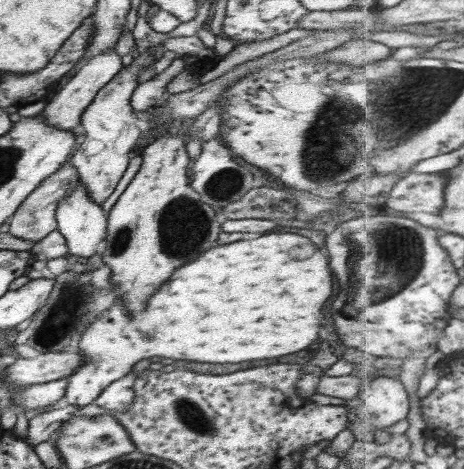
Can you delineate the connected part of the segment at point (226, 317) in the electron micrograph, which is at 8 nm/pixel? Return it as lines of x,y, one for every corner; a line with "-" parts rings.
265,234
261,238
255,240
243,240
243,242
233,242
233,244
225,244
225,246
215,246
207,252
203,252
201,256
197,256
193,262
183,264
181,268
177,268
177,272
173,270
173,276
165,282
159,284
157,292
153,292
153,298
147,300
145,306
145,320
133,320
127,316
127,310
121,306
121,298
115,297
111,304
107,306
101,316
96,318
91,324
86,324
78,333
78,352
84,358
81,368
73,371
71,376
67,377
67,385
63,403
69,406
86,407
93,403
97,396
111,382
126,376
134,365
143,358
151,358
151,356
163,356
163,358
171,358
171,360
191,360
191,362
209,362
209,364
237,364
237,362
249,362
249,360
265,360
265,358
277,358
277,356
285,356
291,352
299,352
303,348
307,348
315,338
317,338
317,330
323,324
323,316
321,316
321,308
325,304
325,300
331,296
331,276
327,270
327,258
321,256
317,252
317,248
303,236
297,234

